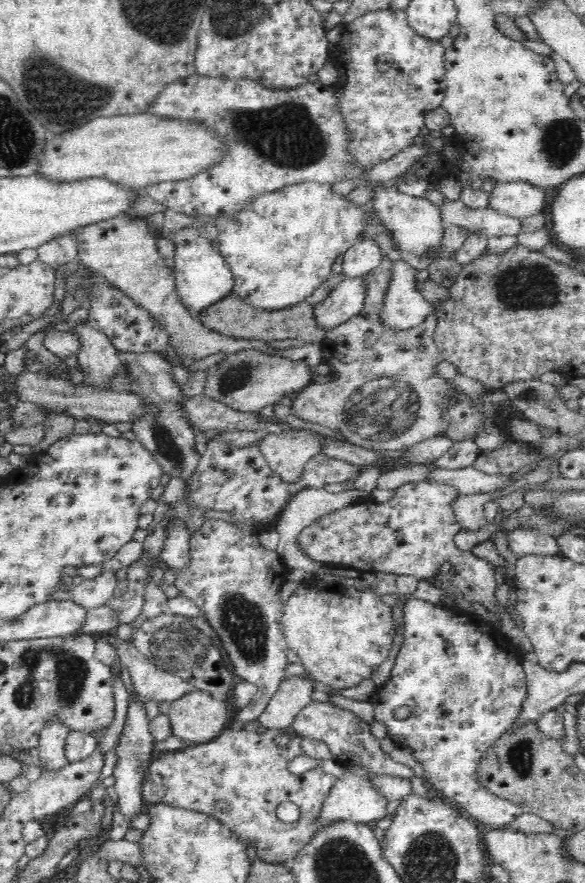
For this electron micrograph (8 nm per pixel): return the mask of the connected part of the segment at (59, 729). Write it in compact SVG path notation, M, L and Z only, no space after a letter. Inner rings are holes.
M54 718L44 726L39 734L38 748L43 772L53 772L68 766L71 762L66 757L65 748L69 730Z

